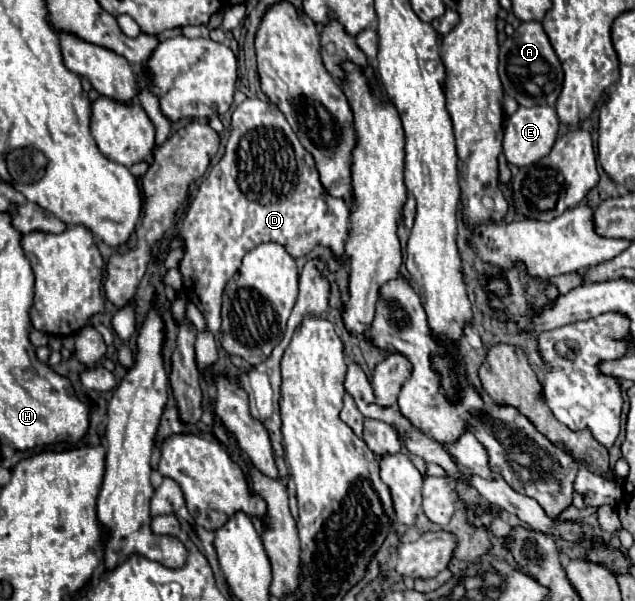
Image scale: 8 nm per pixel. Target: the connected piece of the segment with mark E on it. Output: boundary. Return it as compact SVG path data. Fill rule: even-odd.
M518 107L516 113L512 113L508 117L508 123L506 123L506 129L504 129L504 155L508 159L508 163L516 165L516 167L524 167L524 165L532 165L534 161L542 159L544 155L550 153L554 141L556 141L556 135L558 135L558 115L552 107Z

